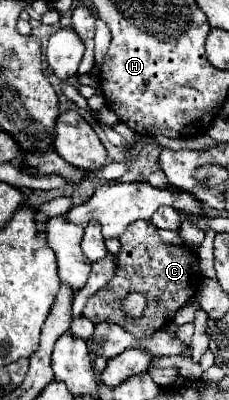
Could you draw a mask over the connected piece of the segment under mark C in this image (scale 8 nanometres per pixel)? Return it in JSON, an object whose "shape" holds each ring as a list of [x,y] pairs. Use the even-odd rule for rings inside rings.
{"shape":[[[134,221],[118,239],[122,243],[122,249],[118,253],[116,277],[112,277],[104,289],[88,299],[88,305],[84,307],[84,317],[88,317],[92,323],[110,321],[134,333],[136,337],[148,337],[150,333],[158,331],[150,323],[170,323],[176,311],[182,309],[196,295],[198,283],[202,281],[198,255],[186,245],[166,245],[158,237],[158,231],[150,221]],[[138,289],[142,289],[142,293],[148,297],[148,309],[140,319],[126,319],[122,315],[122,299],[128,295],[128,291]]]}

